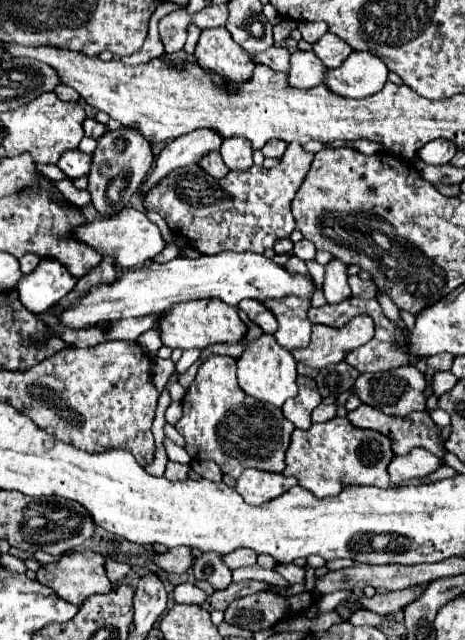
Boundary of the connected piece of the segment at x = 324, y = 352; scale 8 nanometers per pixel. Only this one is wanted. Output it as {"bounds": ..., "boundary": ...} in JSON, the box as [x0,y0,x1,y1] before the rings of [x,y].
{"bounds":[291,314,373,378],"boundary":[[[367,314],[351,318],[343,328],[333,330],[313,324],[307,348],[295,348],[291,354],[297,362],[297,374],[315,378],[317,372],[333,362],[341,362],[345,354],[373,338],[373,320]]]}

